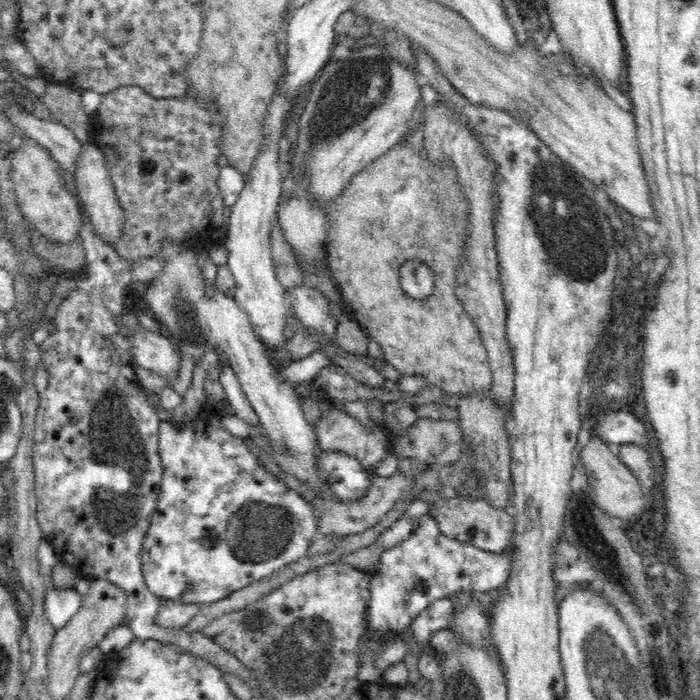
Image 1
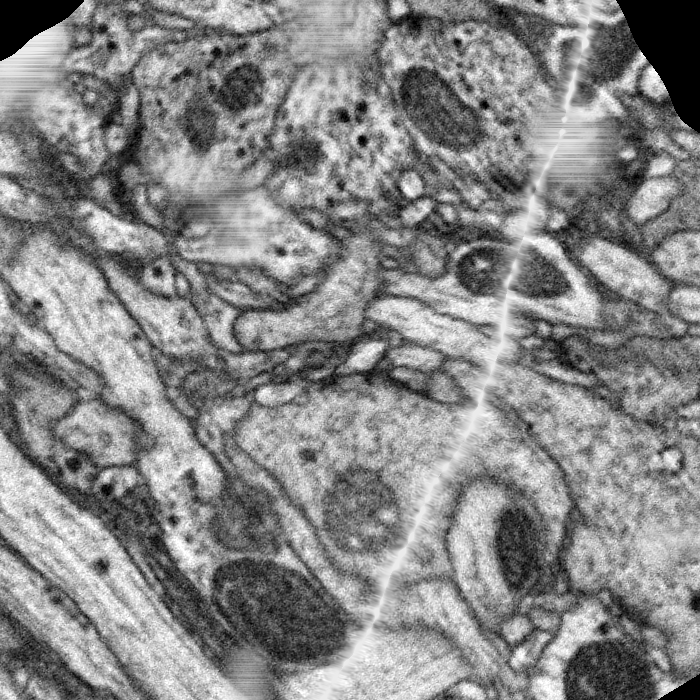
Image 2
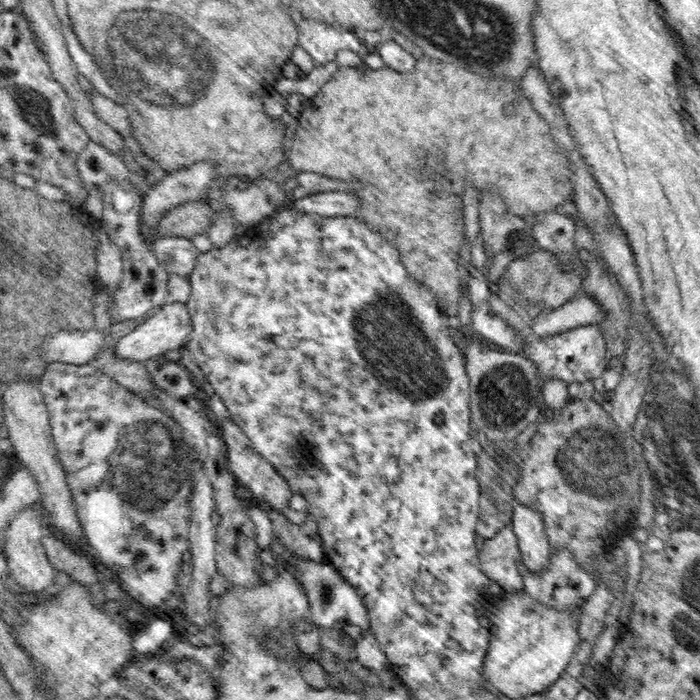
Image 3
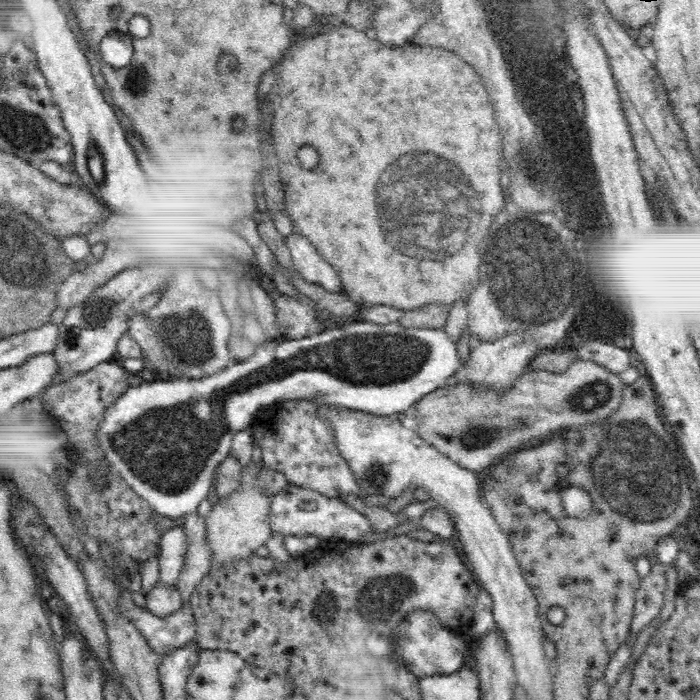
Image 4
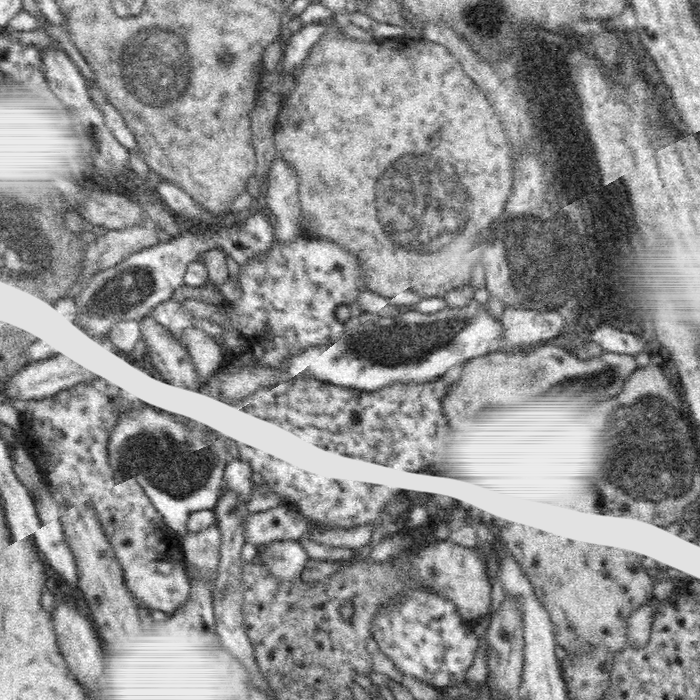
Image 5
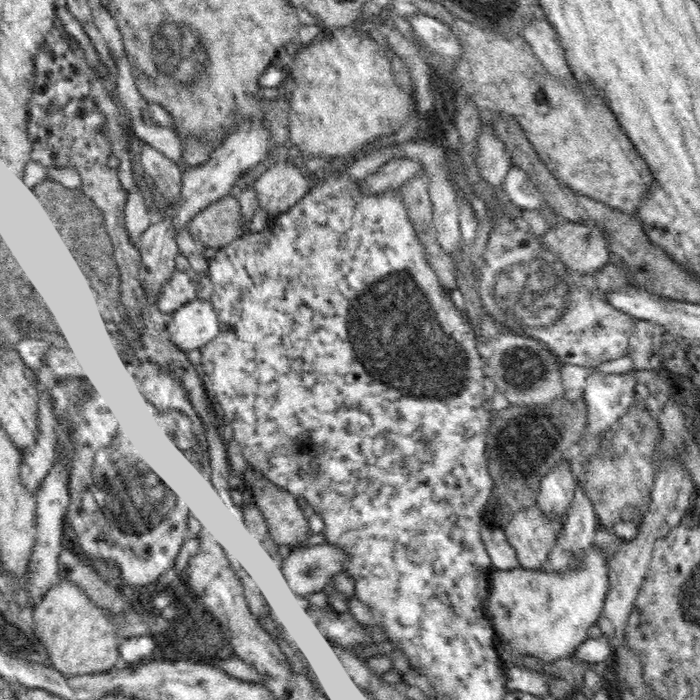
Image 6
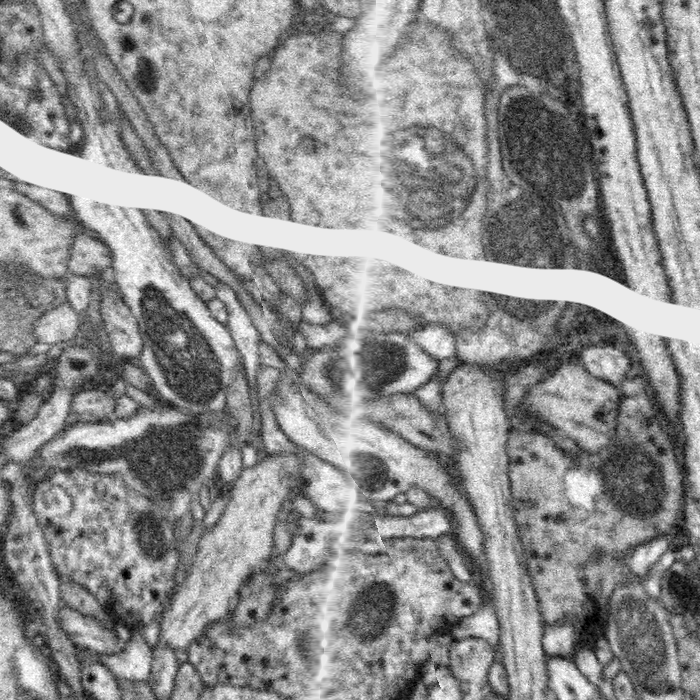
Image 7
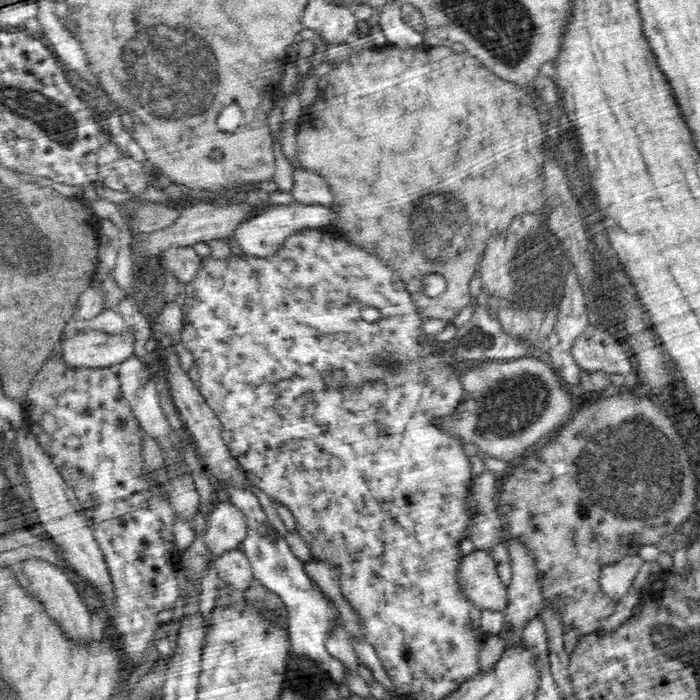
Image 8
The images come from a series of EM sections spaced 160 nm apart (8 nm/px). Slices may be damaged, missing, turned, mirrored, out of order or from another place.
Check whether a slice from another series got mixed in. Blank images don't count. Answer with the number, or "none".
none

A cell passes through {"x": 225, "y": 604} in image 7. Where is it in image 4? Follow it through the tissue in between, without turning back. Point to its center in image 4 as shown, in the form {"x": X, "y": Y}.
{"x": 240, "y": 524}

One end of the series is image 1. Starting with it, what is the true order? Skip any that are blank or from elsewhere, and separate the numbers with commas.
1, 2, 7, 4, 5, 8, 3, 6

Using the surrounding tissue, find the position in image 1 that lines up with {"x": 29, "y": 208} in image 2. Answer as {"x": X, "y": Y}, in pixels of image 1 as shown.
{"x": 505, "y": 665}

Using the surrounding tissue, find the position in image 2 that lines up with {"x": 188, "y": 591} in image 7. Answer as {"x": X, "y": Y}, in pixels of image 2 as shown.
{"x": 377, "y": 86}

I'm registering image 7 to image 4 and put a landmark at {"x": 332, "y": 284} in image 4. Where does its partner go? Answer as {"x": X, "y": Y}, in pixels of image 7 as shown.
{"x": 326, "y": 296}

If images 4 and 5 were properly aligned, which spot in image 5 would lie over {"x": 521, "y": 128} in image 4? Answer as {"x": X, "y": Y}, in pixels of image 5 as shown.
{"x": 517, "y": 121}

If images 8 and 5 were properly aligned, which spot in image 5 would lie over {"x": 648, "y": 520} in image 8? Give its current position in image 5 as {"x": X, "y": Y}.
{"x": 658, "y": 495}

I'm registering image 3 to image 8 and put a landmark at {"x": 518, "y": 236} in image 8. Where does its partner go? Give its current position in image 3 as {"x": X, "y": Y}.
{"x": 514, "y": 233}

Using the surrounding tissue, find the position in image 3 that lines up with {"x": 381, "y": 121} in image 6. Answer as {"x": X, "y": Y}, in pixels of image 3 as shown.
{"x": 377, "y": 151}

